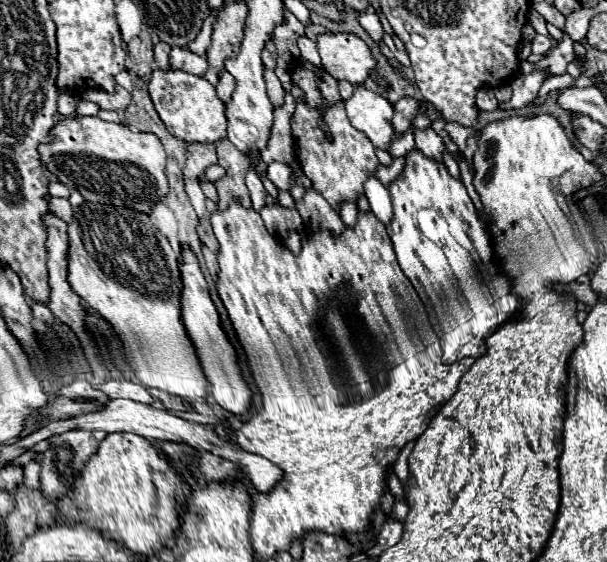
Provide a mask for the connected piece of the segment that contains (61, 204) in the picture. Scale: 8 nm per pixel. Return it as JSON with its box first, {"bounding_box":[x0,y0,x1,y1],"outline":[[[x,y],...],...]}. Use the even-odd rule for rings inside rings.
{"bounding_box":[47,195,73,223],"outline":[[[47,195],[47,203],[49,203],[49,209],[61,217],[65,223],[69,223],[73,219],[73,211],[71,211],[71,205],[67,199],[61,199],[61,197],[51,197]]]}

